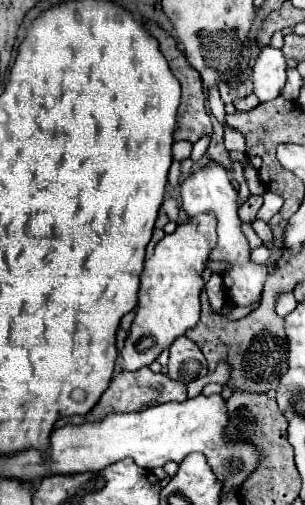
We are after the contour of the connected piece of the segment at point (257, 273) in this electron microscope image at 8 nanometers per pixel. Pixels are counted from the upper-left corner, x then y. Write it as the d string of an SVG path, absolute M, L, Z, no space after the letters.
M213 163L213 167L201 167L197 173L193 173L185 183L181 185L181 197L183 197L183 209L189 217L197 217L201 213L211 213L217 219L217 245L211 251L209 259L211 261L225 261L227 269L223 271L223 285L225 293L231 303L239 307L249 307L253 301L259 299L263 285L267 277L271 275L267 265L259 265L251 261L251 247L245 239L245 235L239 229L239 219L237 219L237 191L233 189L231 181L223 165Z

